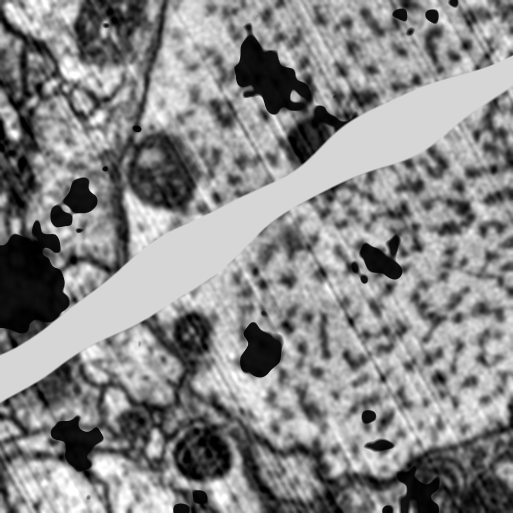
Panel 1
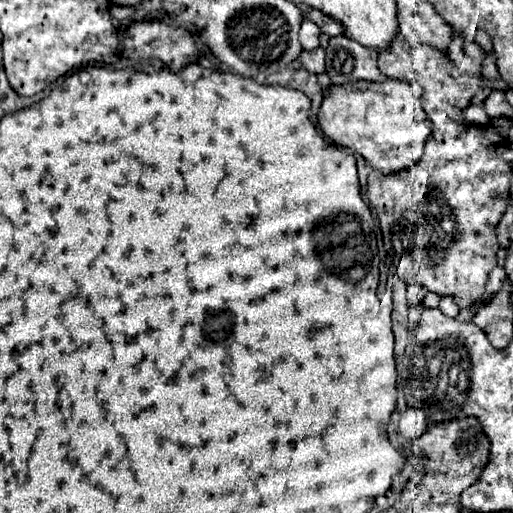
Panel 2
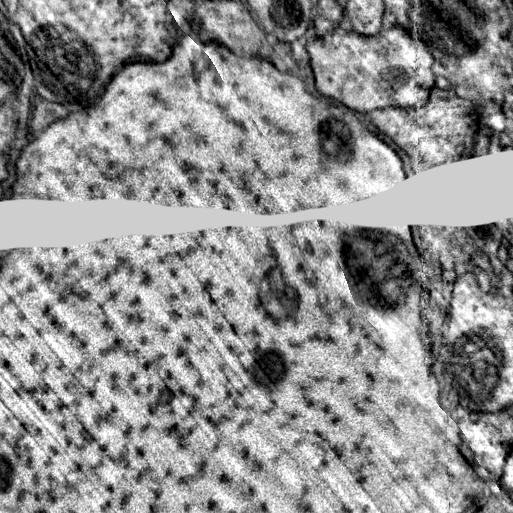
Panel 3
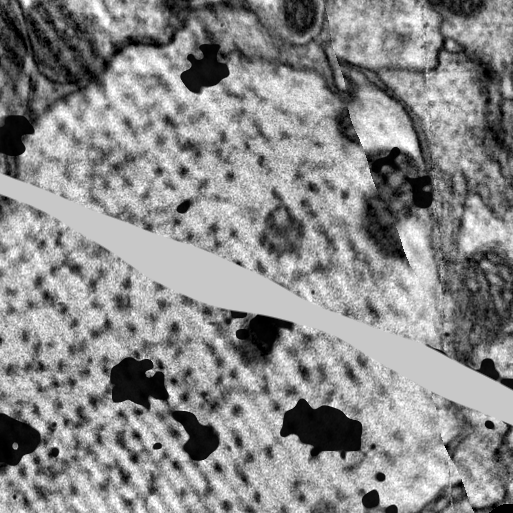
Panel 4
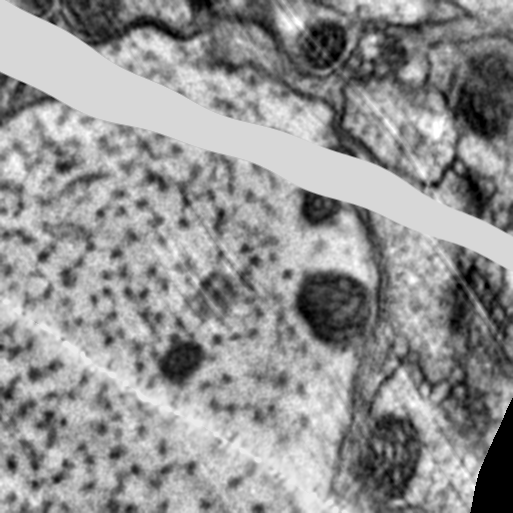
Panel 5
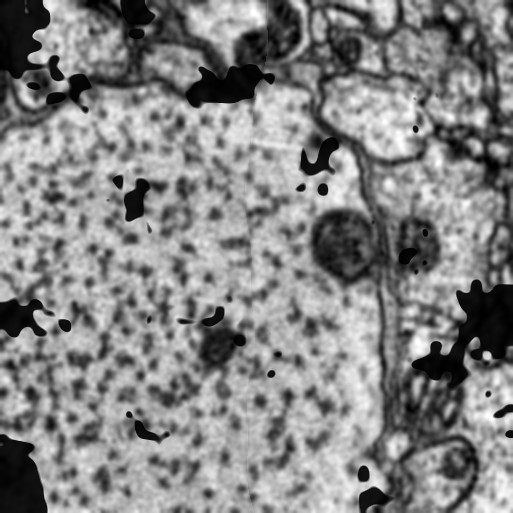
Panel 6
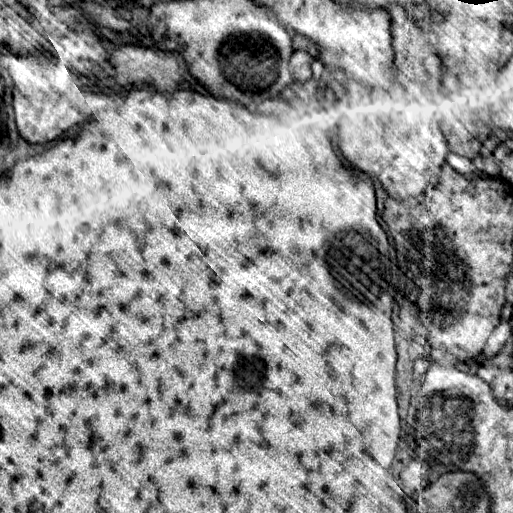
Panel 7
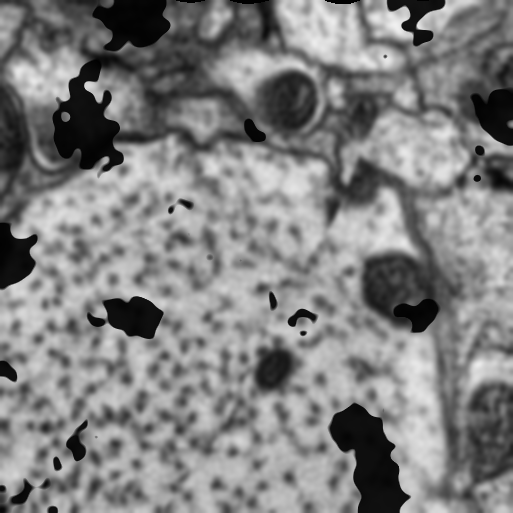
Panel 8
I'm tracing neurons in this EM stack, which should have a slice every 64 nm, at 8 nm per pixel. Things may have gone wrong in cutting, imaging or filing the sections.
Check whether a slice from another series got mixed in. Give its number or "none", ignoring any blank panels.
none

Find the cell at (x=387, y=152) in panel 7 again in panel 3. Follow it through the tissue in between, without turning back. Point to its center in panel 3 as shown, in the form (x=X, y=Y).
(x=386, y=68)

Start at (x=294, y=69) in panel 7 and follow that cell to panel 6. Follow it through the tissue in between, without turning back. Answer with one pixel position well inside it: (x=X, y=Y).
(x=321, y=28)

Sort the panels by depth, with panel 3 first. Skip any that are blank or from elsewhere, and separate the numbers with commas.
3, 4, 5, 1, 8, 6, 2, 7

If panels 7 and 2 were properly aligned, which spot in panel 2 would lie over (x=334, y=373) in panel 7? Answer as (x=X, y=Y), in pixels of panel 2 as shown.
(x=319, y=351)

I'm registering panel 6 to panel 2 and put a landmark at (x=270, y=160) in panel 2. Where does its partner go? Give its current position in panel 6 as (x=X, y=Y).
(x=272, y=152)

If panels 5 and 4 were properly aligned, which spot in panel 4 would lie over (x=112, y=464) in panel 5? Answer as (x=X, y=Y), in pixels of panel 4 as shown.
(x=195, y=466)

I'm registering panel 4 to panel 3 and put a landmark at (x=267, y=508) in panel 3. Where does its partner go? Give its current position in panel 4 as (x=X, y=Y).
(x=261, y=499)

